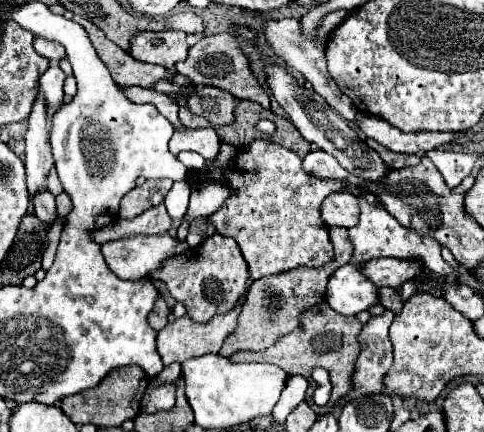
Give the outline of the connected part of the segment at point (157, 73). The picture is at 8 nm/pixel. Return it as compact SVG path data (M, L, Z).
M74 16L76 22L82 24L82 28L88 32L92 46L96 48L100 60L106 64L106 68L110 70L114 82L120 88L128 88L128 86L142 86L142 88L154 88L154 84L158 80L172 80L172 70L168 68L160 68L154 64L144 64L134 60L128 52L124 52L120 46L112 44L104 32L100 28L96 28L90 20L82 18L82 16Z

